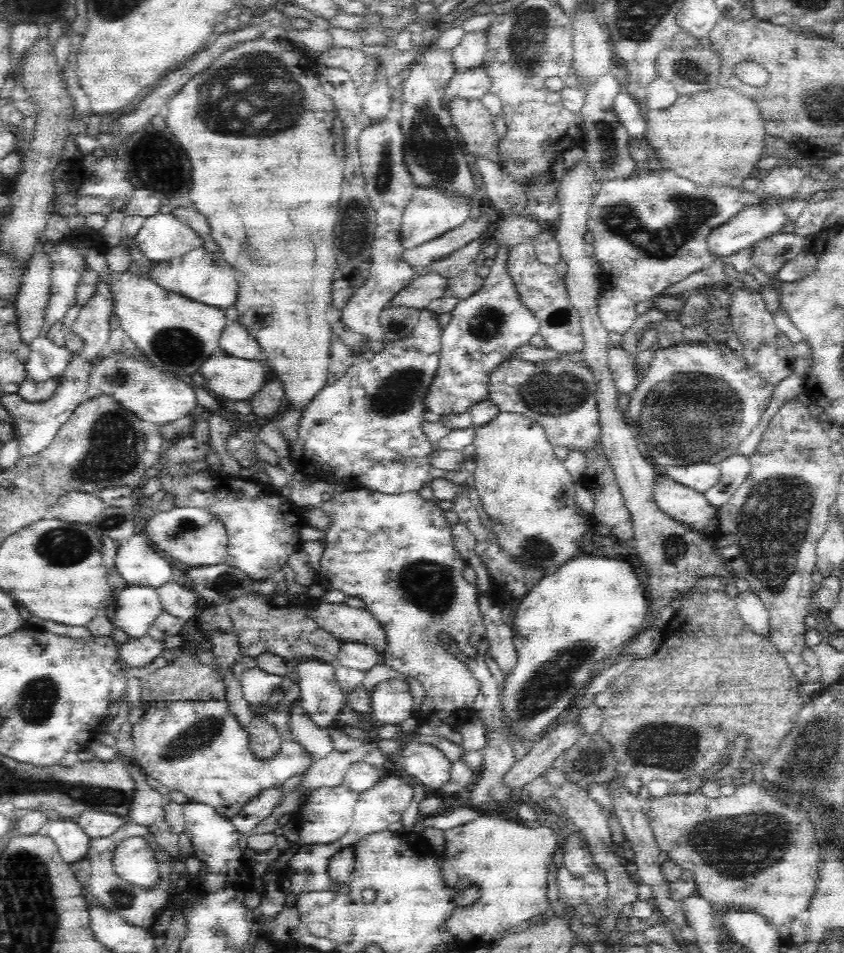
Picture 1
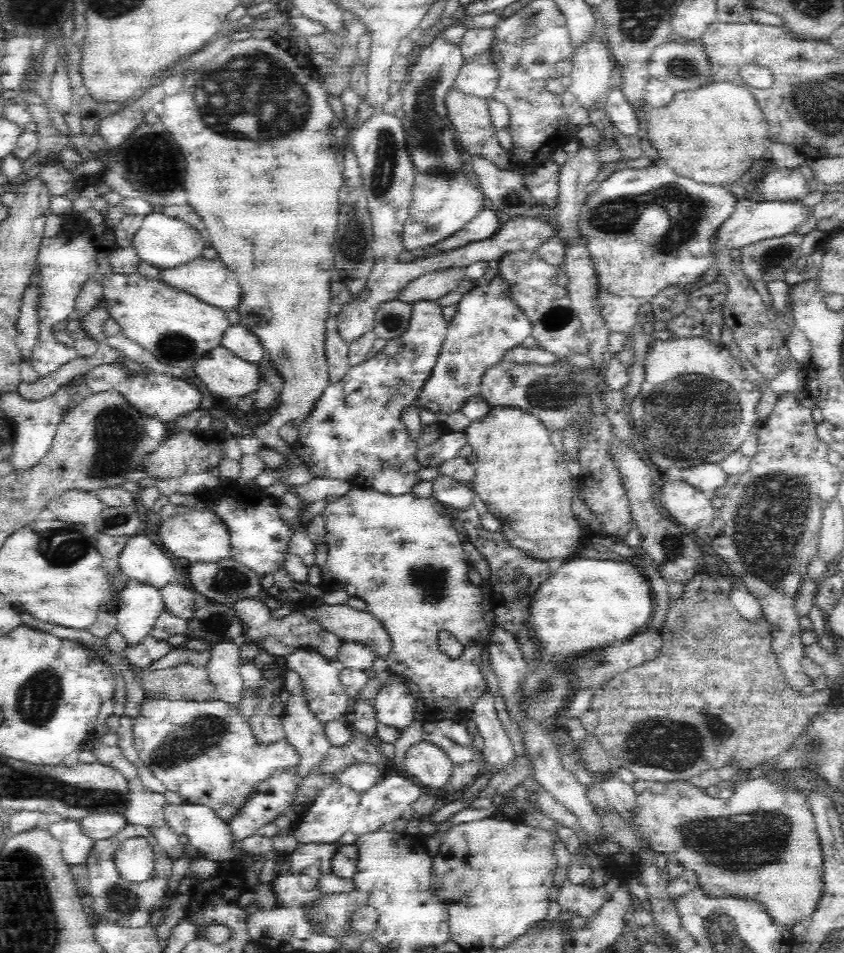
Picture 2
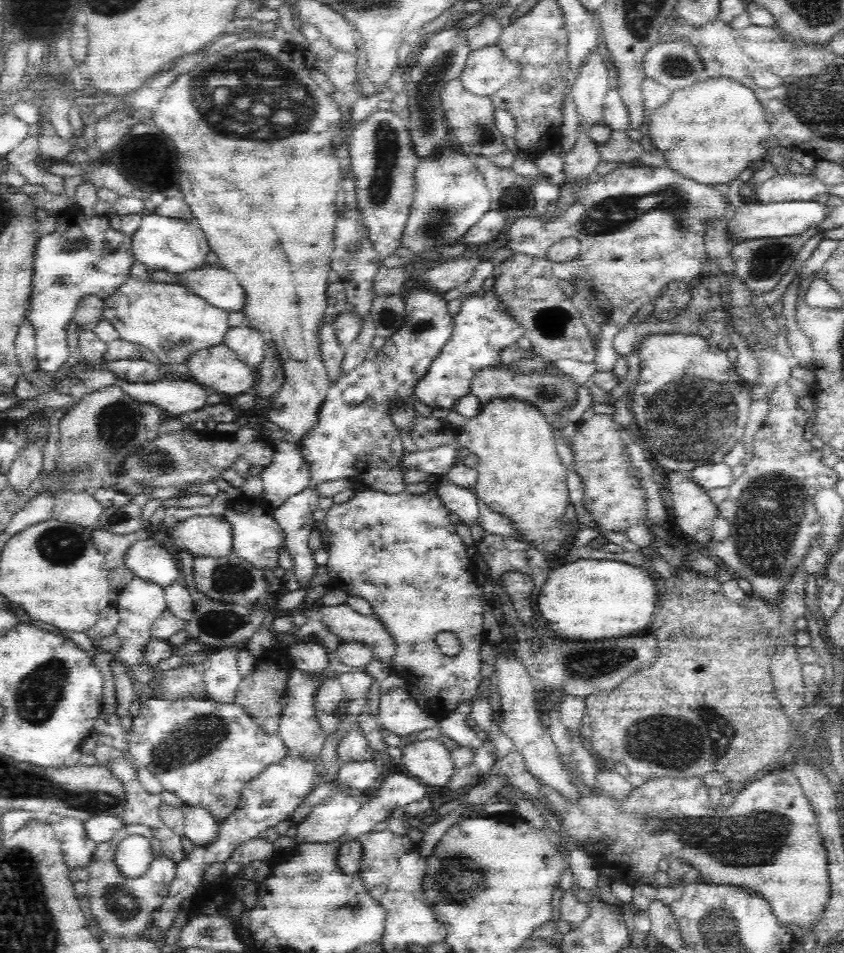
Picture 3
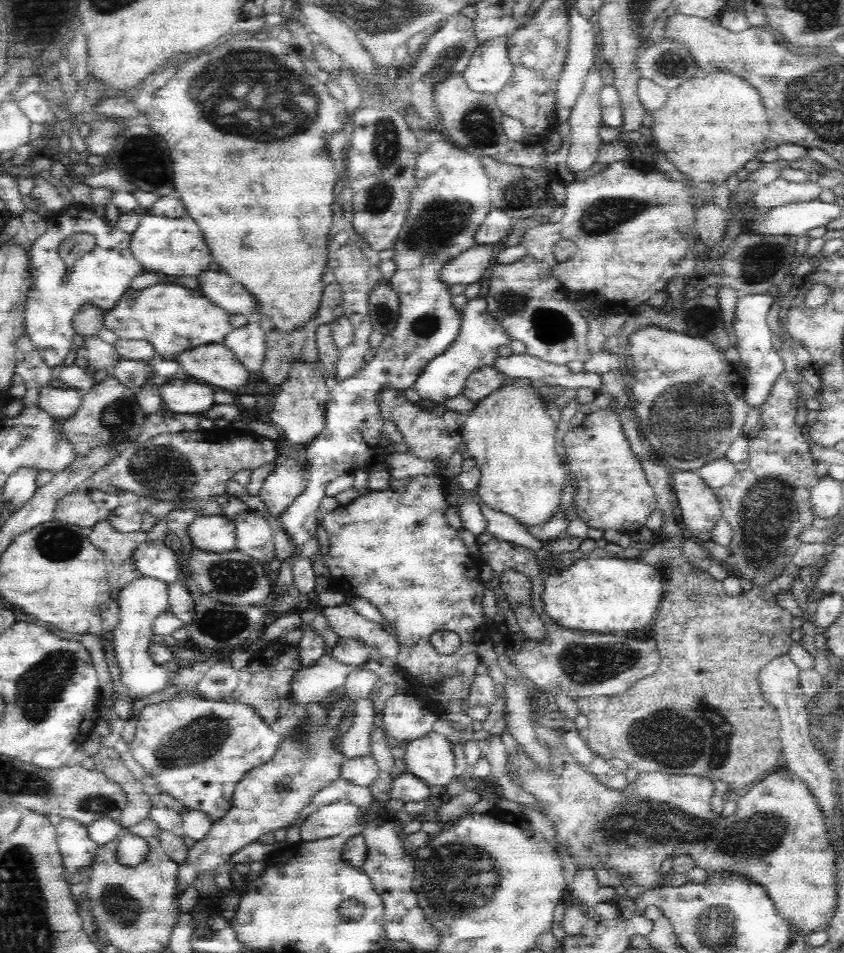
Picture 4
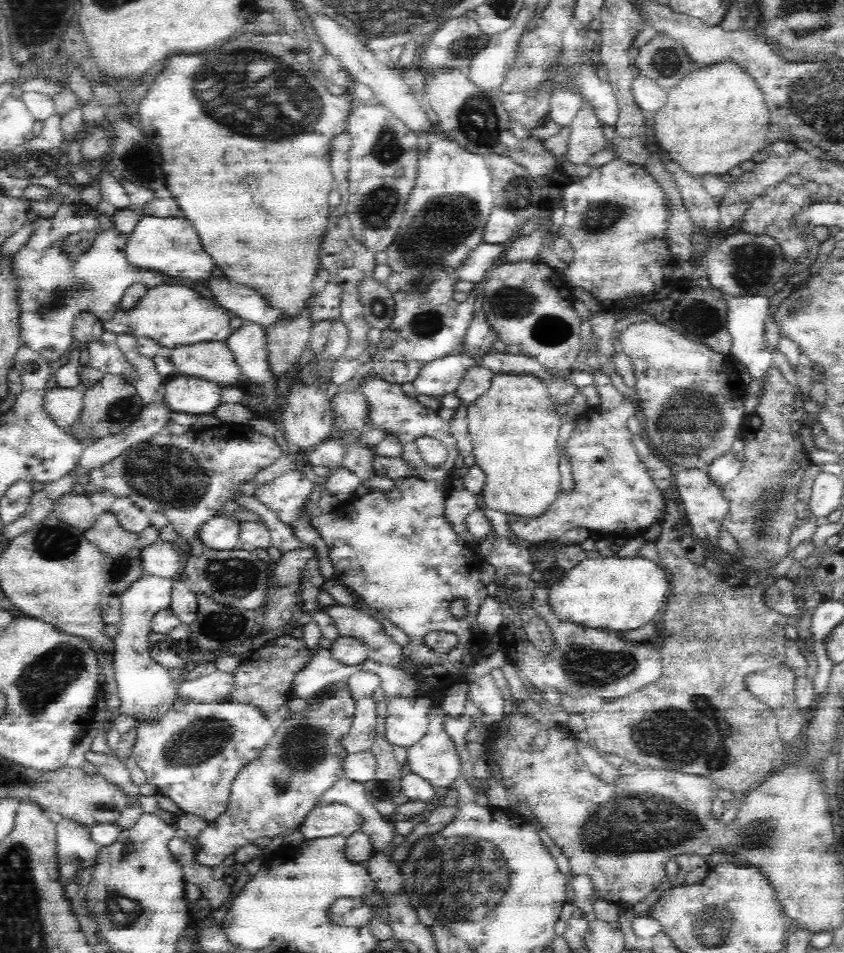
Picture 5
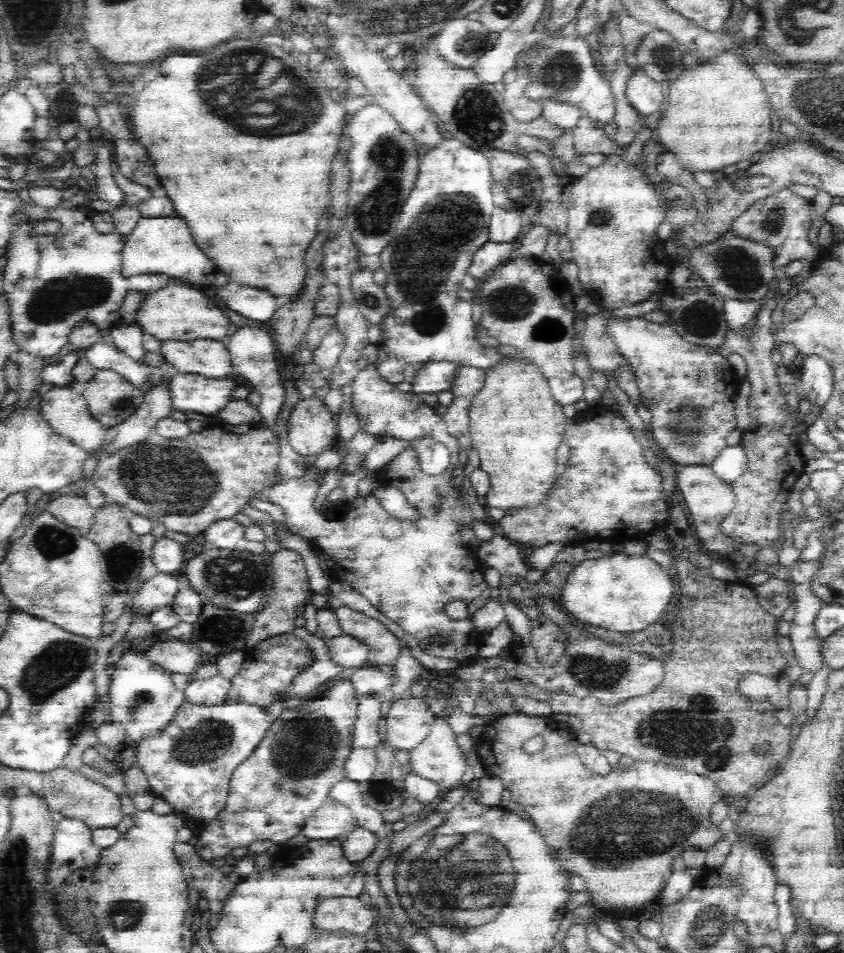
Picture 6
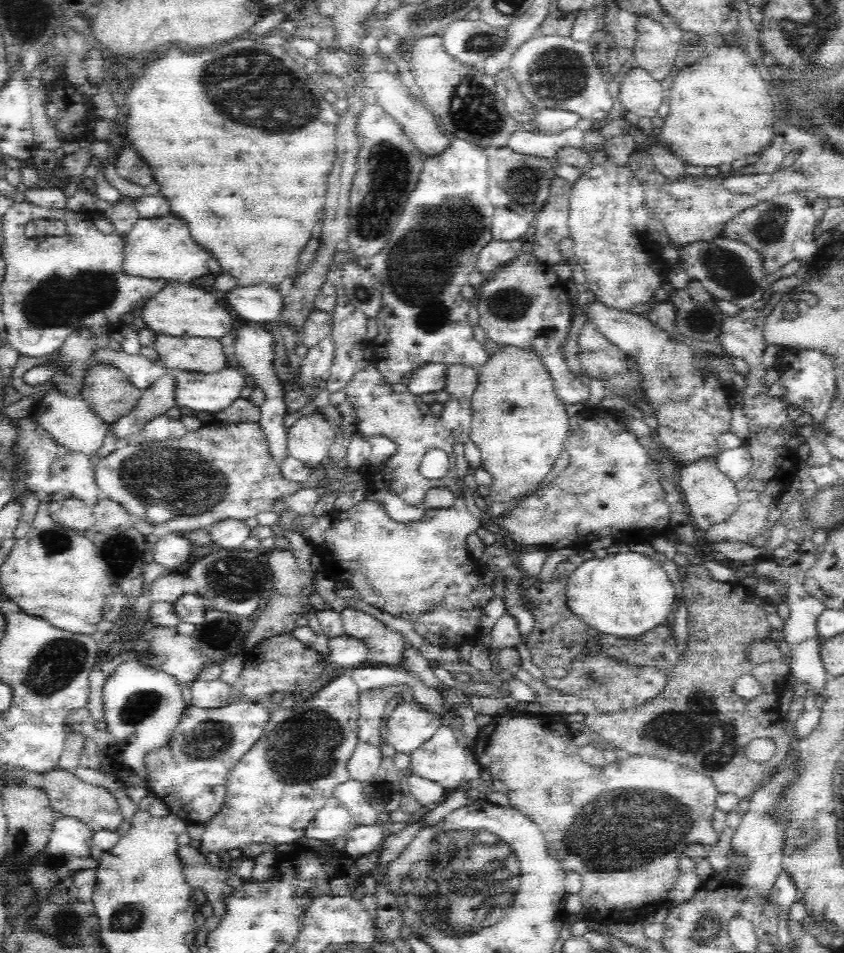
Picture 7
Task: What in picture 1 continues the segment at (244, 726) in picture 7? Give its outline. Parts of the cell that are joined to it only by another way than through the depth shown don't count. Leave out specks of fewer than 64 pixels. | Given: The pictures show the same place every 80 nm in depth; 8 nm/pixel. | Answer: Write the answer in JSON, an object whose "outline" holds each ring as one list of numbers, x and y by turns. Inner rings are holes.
{"outline":[[179,700,150,706,140,721,133,724,134,763,142,774,158,780,169,791,181,792,191,803,208,804,222,817,232,820,252,798,262,791,280,787,293,777,302,777,314,764,315,758,293,738,287,738,271,762,262,763,248,749,248,734,229,712,226,700]]}

